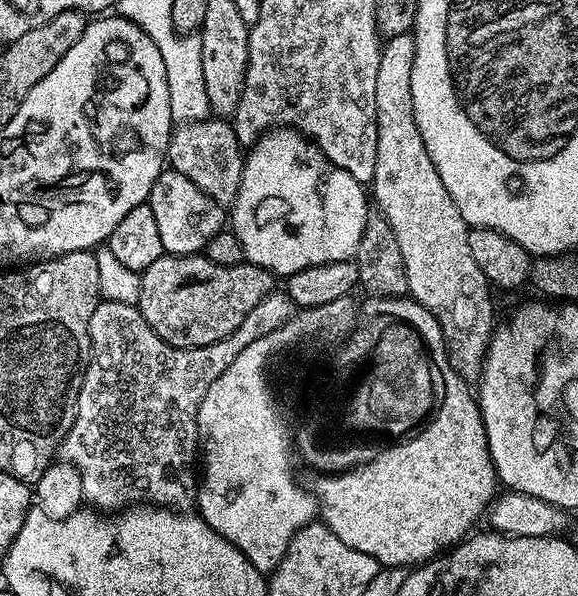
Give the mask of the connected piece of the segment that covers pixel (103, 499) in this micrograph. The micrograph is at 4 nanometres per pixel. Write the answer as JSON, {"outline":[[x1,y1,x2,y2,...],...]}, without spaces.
{"outline":[[274,291,251,307,243,323,227,339,194,349,180,349,159,339,136,305,102,299,89,324,89,358,83,370,83,384,77,390,77,418,59,450,60,456,65,456,62,458,81,473,82,498,97,511,120,511,142,503,163,509,192,510,199,488,199,473,193,470,193,464,199,461,197,416,207,387,235,363,235,355,243,347,283,327,294,312,292,299,284,292]]}

